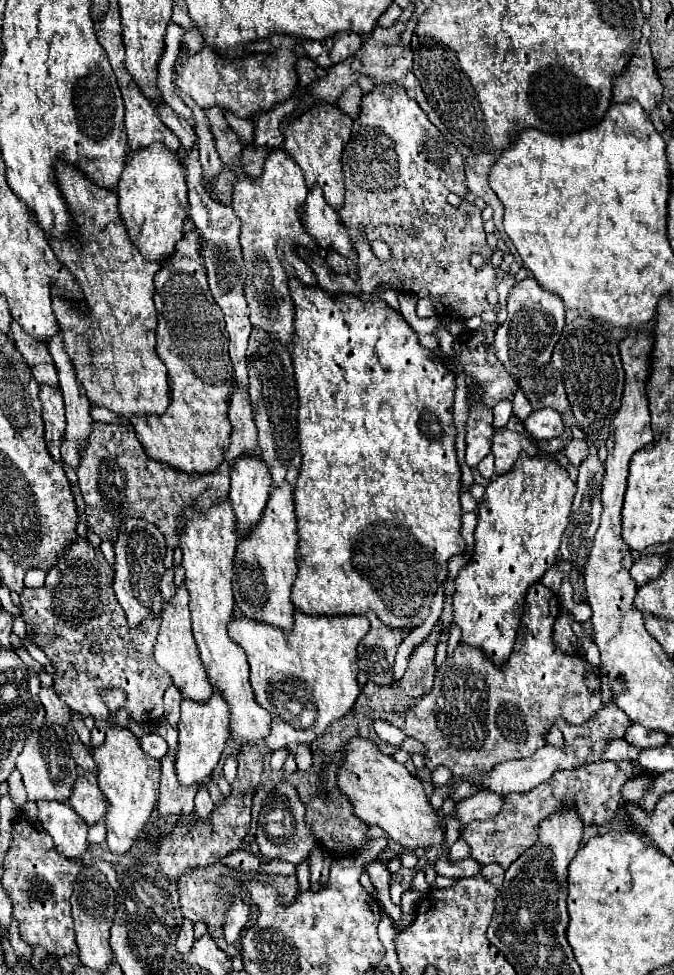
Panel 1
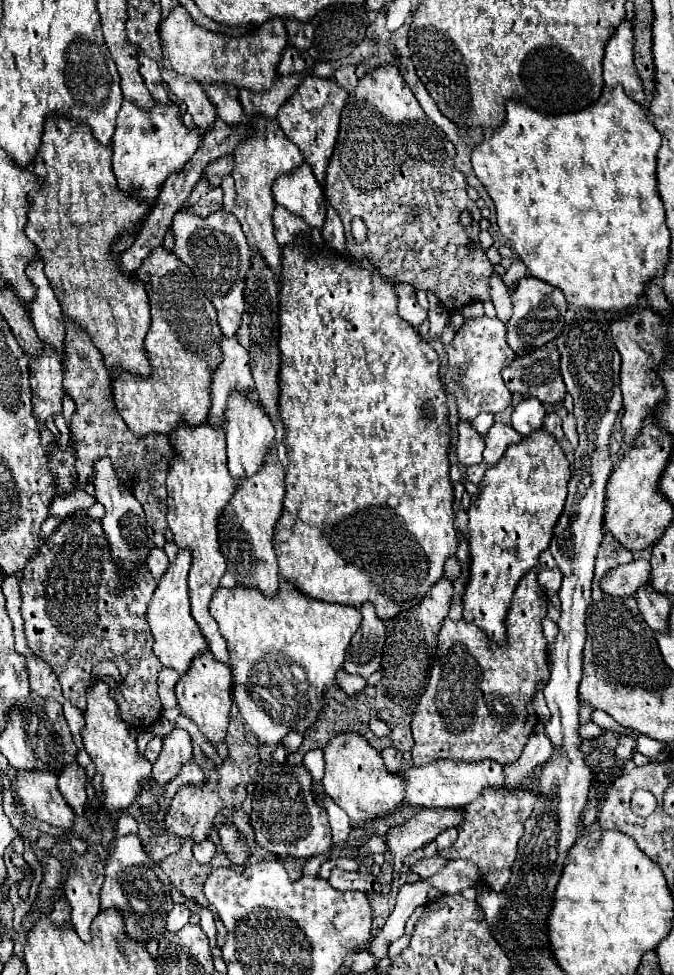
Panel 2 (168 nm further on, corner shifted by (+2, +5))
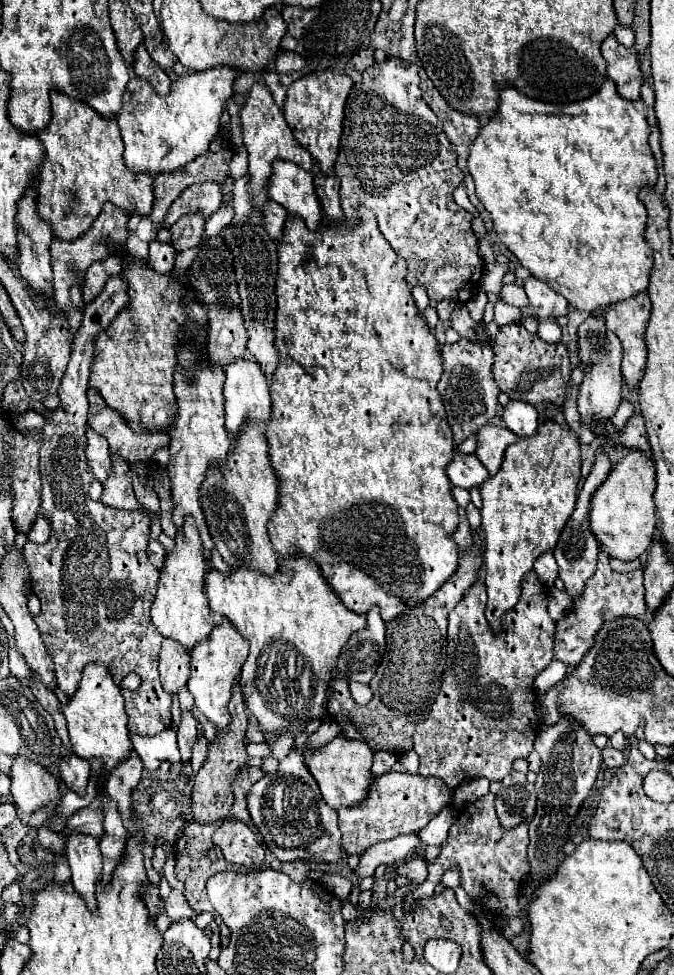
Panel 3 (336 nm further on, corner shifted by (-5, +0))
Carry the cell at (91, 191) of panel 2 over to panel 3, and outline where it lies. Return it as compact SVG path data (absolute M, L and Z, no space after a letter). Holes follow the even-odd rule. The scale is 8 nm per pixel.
M50 92L52 98L52 120L46 130L38 134L40 142L44 144L44 160L40 166L40 184L38 184L38 214L44 218L50 226L56 238L62 240L74 240L80 234L84 234L92 222L98 218L104 202L112 202L132 214L150 214L154 194L152 194L152 178L148 174L130 174L126 170L122 152L124 142L120 136L120 128L114 118L102 118L96 110L90 110L90 106L58 92Z

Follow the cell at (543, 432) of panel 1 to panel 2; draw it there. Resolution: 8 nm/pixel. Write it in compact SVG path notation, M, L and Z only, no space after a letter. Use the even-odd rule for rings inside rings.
M523 399L511 417L511 427L521 433L523 437L527 437L533 431L543 429L543 421L547 417L547 409L541 401L531 401L531 399Z

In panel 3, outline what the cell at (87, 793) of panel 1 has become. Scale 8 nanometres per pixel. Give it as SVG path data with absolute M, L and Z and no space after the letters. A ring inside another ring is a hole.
M70 754L66 758L60 760L60 778L62 782L76 794L84 796L86 794L86 786L90 780L90 762L86 762L84 758L78 758L76 754Z

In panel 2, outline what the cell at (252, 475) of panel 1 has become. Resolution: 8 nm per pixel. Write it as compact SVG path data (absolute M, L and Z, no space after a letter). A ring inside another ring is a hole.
M233 393L231 401L227 405L227 423L225 423L225 433L227 433L227 465L229 473L235 481L243 481L247 477L253 477L259 473L263 467L265 455L271 451L273 437L275 437L275 427L267 413L253 403L247 393Z

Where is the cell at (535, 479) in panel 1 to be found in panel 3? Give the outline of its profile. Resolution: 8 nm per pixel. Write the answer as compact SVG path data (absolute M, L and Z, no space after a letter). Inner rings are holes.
M548 420L538 426L536 434L530 438L520 438L520 442L510 444L506 448L502 466L498 474L488 478L482 488L482 536L486 538L486 550L484 550L484 580L488 590L488 606L486 606L486 618L494 632L500 632L500 620L502 614L516 606L520 598L520 580L526 572L532 570L534 560L542 556L544 552L552 550L560 538L562 528L566 526L570 514L576 506L578 496L578 478L580 478L580 442L578 436L570 428L562 428L560 424Z

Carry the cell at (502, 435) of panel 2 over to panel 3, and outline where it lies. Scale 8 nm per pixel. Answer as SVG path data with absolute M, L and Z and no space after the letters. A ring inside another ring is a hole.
M486 424L486 426L482 426L482 430L478 430L476 440L478 440L478 446L476 446L474 454L478 456L478 460L486 466L486 470L492 476L500 470L506 448L510 446L510 442L518 442L518 436L512 434L504 426Z

